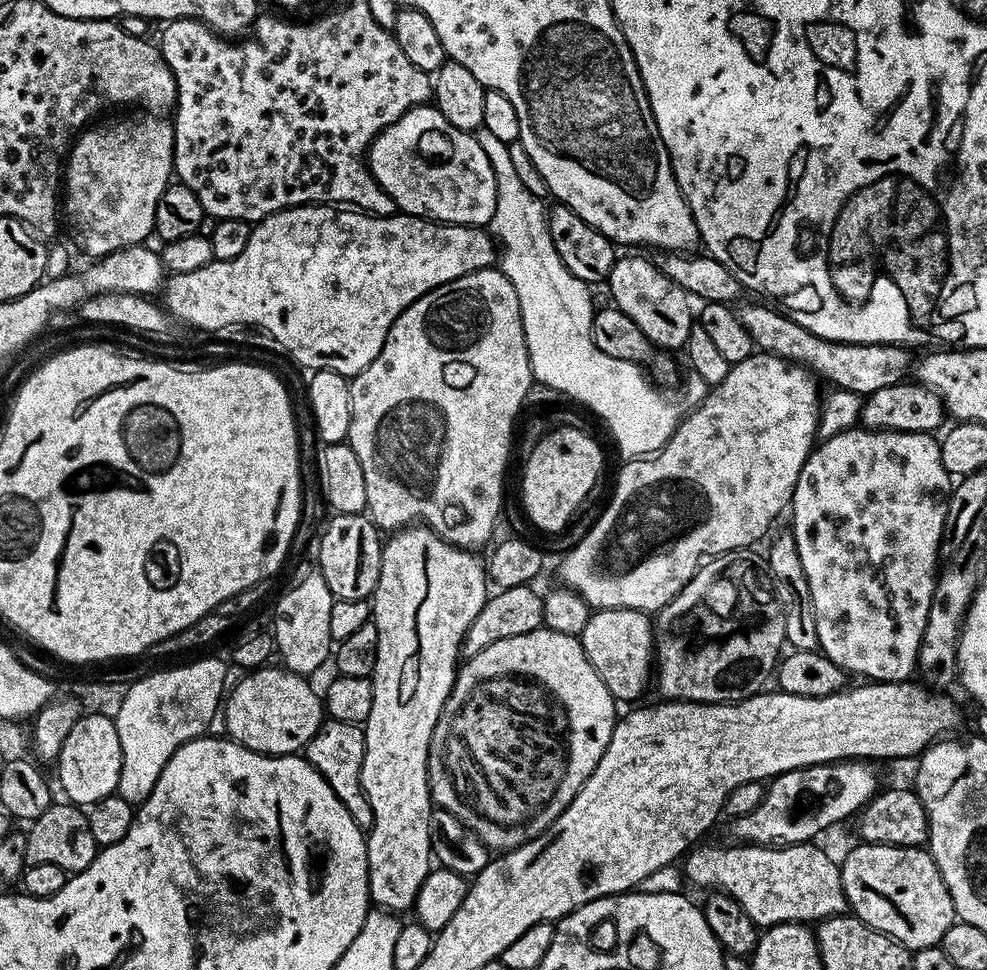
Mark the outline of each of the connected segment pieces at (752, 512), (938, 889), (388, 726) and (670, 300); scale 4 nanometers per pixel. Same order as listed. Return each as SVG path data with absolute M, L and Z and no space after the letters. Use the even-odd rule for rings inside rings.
M757 351L746 357L742 362L731 365L722 378L722 382L711 385L708 397L693 410L685 415L680 424L674 430L674 434L665 442L659 452L649 458L632 458L620 468L616 476L616 489L612 492L612 501L604 508L604 513L592 524L592 529L569 550L560 564L560 576L563 587L574 588L578 595L583 598L593 609L602 608L633 608L639 612L655 614L669 604L690 582L690 578L698 571L705 558L715 558L725 554L744 550L751 540L763 541L769 535L768 527L776 520L780 511L785 511L786 505L791 501L794 494L794 486L798 482L798 474L806 462L809 452L814 447L814 441L818 436L820 427L820 405L822 403L821 385L817 377L800 364L792 364L789 360L783 360L772 356L768 352ZM650 511L656 517L652 520L652 528L656 533L652 536L652 549L644 556L644 512Z
M860 842L857 845L840 864L840 877L851 915L907 948L937 947L958 917L950 890L931 852L923 847L899 848L893 844Z
M405 526L393 531L392 536L383 541L380 549L380 573L376 589L371 594L370 603L372 606L371 623L375 624L378 630L378 646L376 647L376 661L371 674L372 689L374 690L374 706L370 706L370 718L362 726L364 730L364 741L366 742L366 754L362 758L362 786L366 798L370 802L372 811L372 826L367 829L366 839L368 841L368 894L371 903L377 909L387 910L393 914L401 914L413 907L418 898L418 890L430 871L433 863L432 843L430 842L430 814L434 807L432 803L432 791L428 785L428 751L430 750L430 738L434 734L434 726L442 714L442 706L450 694L450 690L456 681L458 671L458 661L462 656L462 645L466 630L470 630L470 622L478 618L478 610L488 601L490 595L490 581L486 571L486 564L480 560L475 551L467 548L455 548L453 544L448 544L438 533L432 531L427 526Z
M621 255L610 270L606 281L607 288L612 295L611 303L620 308L622 314L626 314L626 318L630 318L630 322L634 322L634 326L638 326L638 330L642 330L642 334L646 334L646 338L656 345L657 349L676 350L672 348L683 349L687 345L688 335L694 323L693 301L688 293L682 290L682 286L678 286L678 282L670 282L670 278L666 278L666 274L662 274L662 270L658 270L658 266L651 259Z

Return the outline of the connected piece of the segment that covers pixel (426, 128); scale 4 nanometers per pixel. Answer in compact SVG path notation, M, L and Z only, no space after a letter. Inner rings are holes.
M431 103L422 104L419 108L411 108L402 118L398 118L398 122L394 122L389 128L382 129L376 139L373 140L366 159L372 176L382 186L382 190L386 190L386 194L390 194L390 198L395 202L401 213L410 216L423 216L442 224L491 225L492 215L496 209L496 183L494 182L494 170L490 166L490 158L486 158L486 150L482 150L482 146L478 146L473 133L458 130L458 126L450 126L450 122L446 122L446 118L442 118L442 114Z

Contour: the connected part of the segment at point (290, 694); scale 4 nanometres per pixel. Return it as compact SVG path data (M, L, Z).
M283 666L272 667L249 671L241 675L244 677L236 685L231 685L223 701L226 733L252 752L263 752L265 756L291 756L303 750L324 723L324 702L321 693L315 692L305 677L289 672Z

